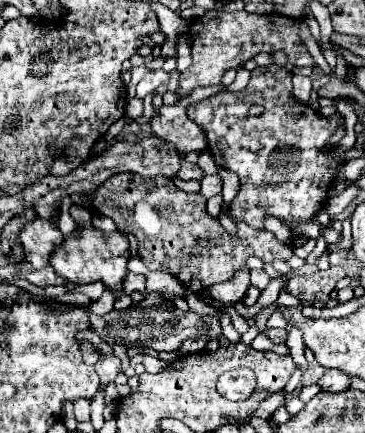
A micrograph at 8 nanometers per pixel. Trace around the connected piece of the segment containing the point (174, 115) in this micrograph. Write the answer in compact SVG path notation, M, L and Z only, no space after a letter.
M223 85L209 86L207 89L197 89L191 97L177 101L175 105L163 105L157 115L151 119L151 129L157 137L163 137L165 141L171 141L177 145L179 153L189 153L195 149L205 149L207 139L203 137L203 131L199 125L195 125L191 119L187 119L187 107L193 103L203 101L211 95L217 95L223 91Z

